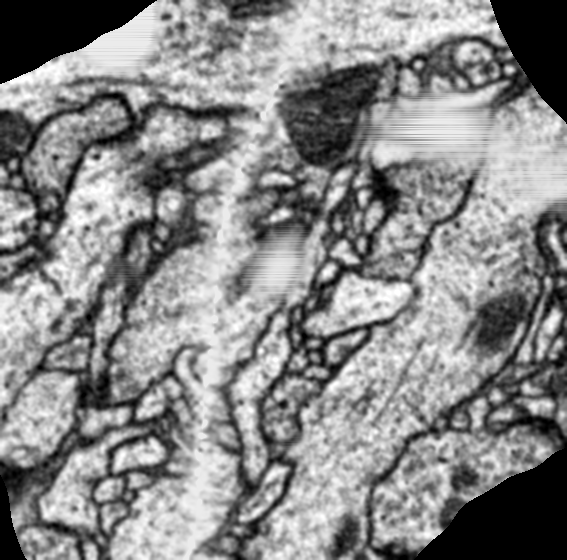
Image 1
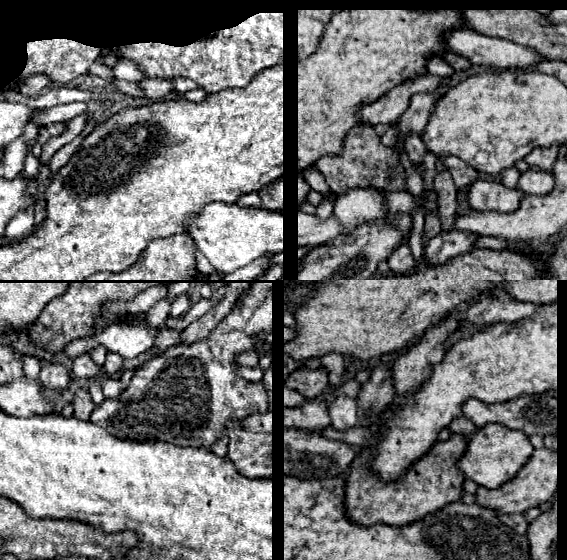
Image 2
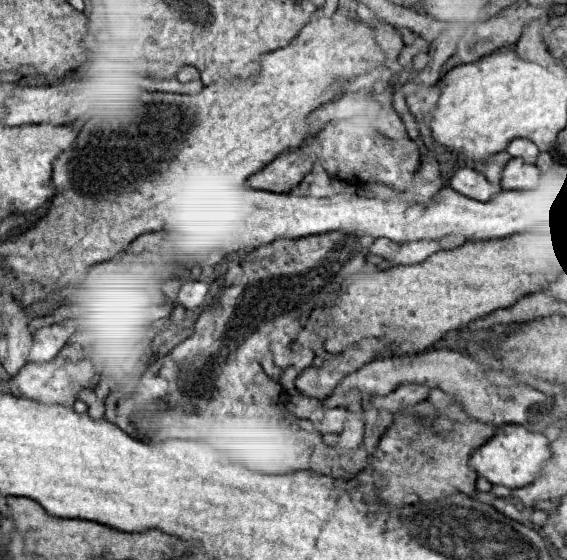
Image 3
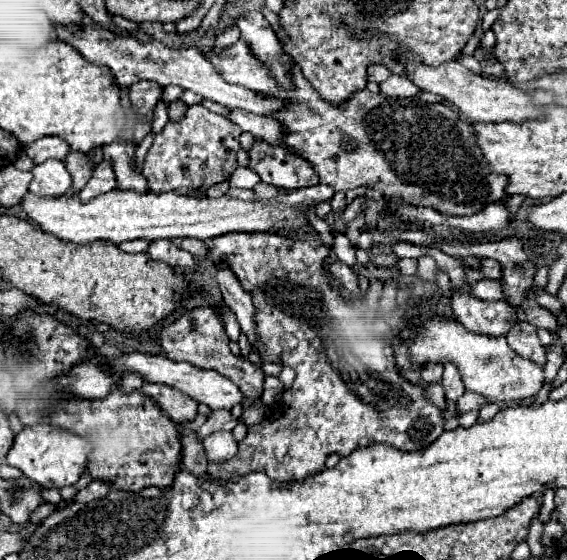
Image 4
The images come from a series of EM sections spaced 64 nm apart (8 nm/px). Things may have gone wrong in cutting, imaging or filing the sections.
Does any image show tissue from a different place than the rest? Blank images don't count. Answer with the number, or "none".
none

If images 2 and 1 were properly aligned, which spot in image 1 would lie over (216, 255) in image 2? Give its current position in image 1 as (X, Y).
(362, 277)

